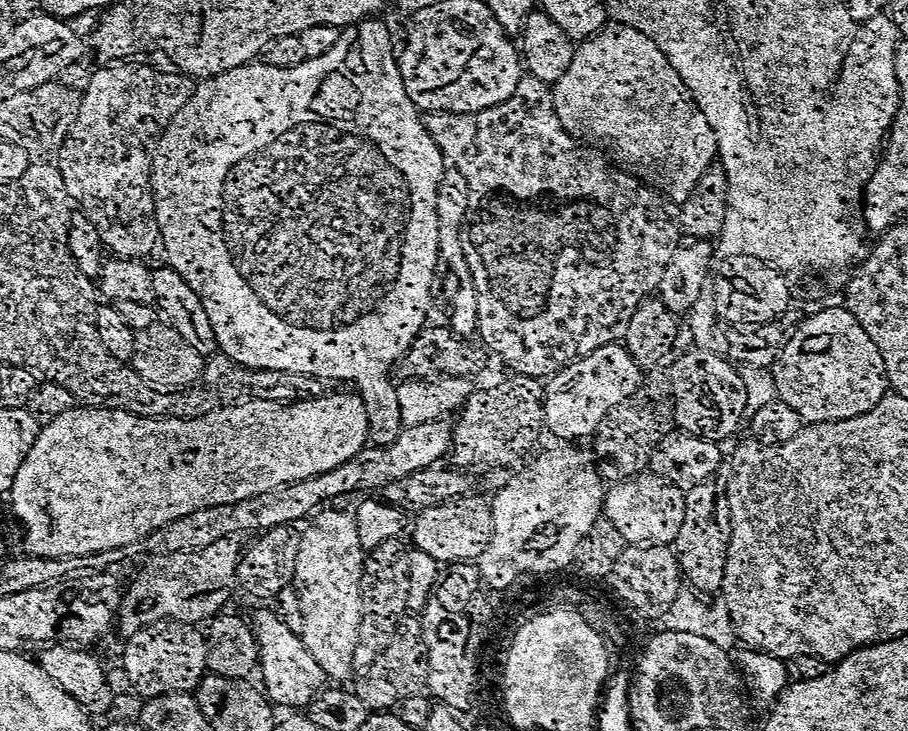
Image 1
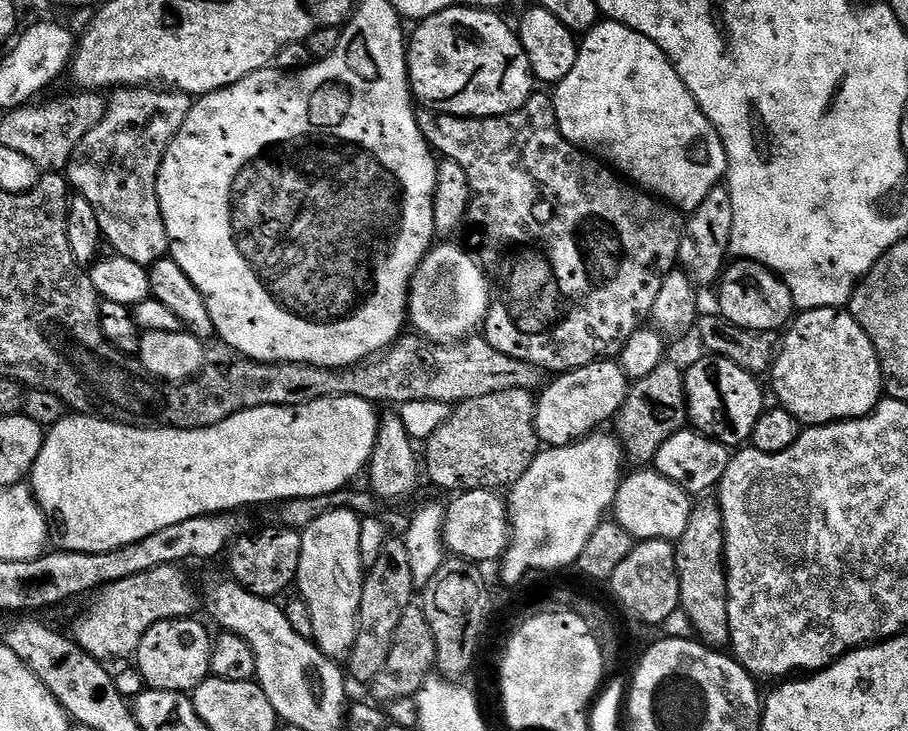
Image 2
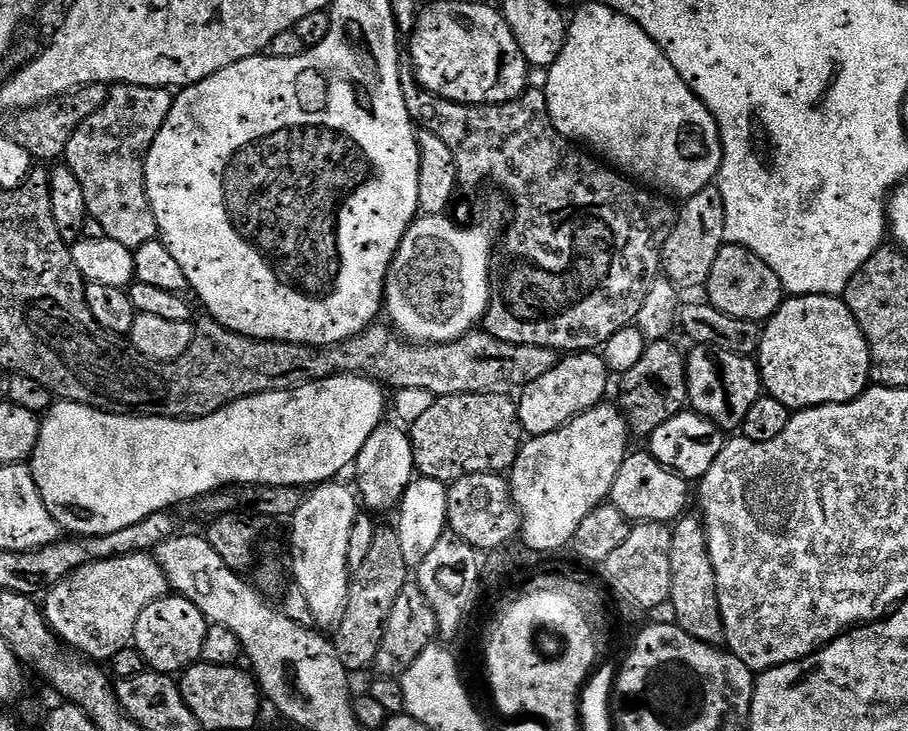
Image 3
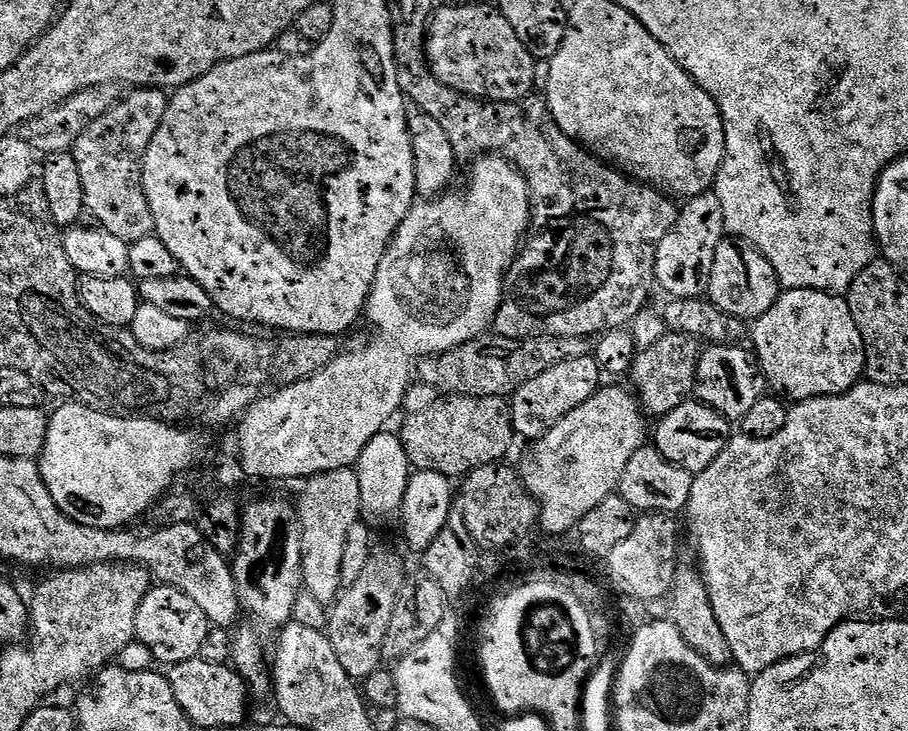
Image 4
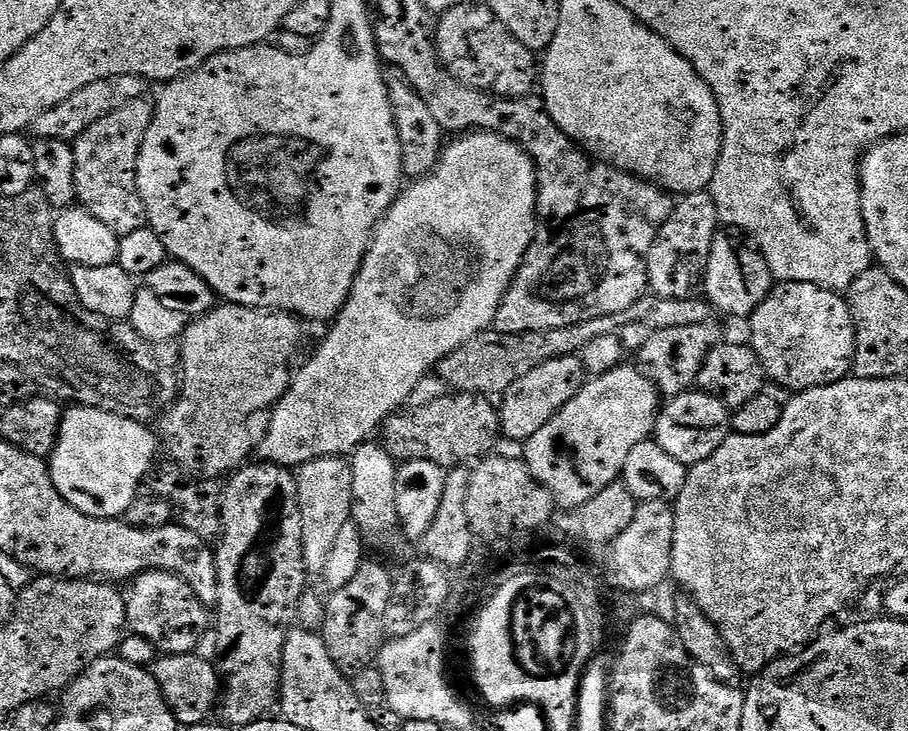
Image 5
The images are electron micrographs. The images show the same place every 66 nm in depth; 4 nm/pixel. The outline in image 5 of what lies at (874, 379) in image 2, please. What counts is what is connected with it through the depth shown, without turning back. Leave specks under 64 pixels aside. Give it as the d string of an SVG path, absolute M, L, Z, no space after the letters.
M780 282L773 287L772 293L764 299L762 306L758 306L758 310L752 312L750 323L752 323L750 347L755 352L756 357L760 359L760 365L764 368L765 377L771 383L773 380L780 388L789 388L789 393L805 392L811 388L825 388L827 384L833 384L834 382L845 379L853 371L856 358L856 331L854 330L852 315L848 309L847 299L841 293L832 292L829 288L819 288L810 282Z

